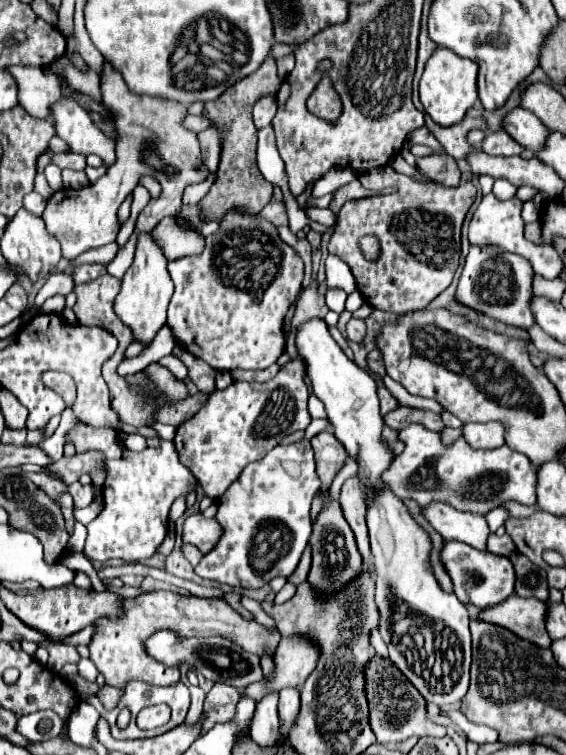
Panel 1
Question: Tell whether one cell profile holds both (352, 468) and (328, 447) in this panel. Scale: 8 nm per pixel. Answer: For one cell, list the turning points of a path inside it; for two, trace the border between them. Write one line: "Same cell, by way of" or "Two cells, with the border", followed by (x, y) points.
Two cells, with the border (328, 501), (330, 485), (332, 484), (334, 477), (336, 477), (336, 475), (340, 472), (340, 469), (342, 469), (342, 467), (344, 466), (347, 456)

